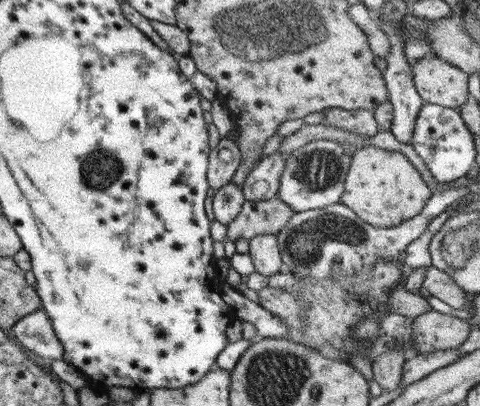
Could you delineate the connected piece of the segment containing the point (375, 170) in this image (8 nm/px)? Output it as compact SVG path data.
M367 146L359 147L352 155L341 202L364 222L375 227L390 228L419 215L432 194L423 176L403 153Z

